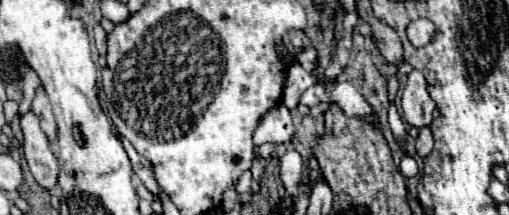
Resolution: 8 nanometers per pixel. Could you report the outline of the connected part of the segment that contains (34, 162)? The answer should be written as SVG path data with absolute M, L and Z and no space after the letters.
M34 113L22 115L22 133L24 133L24 159L36 179L36 183L44 189L56 187L58 181L58 161L46 141L46 135L40 129L38 117Z

